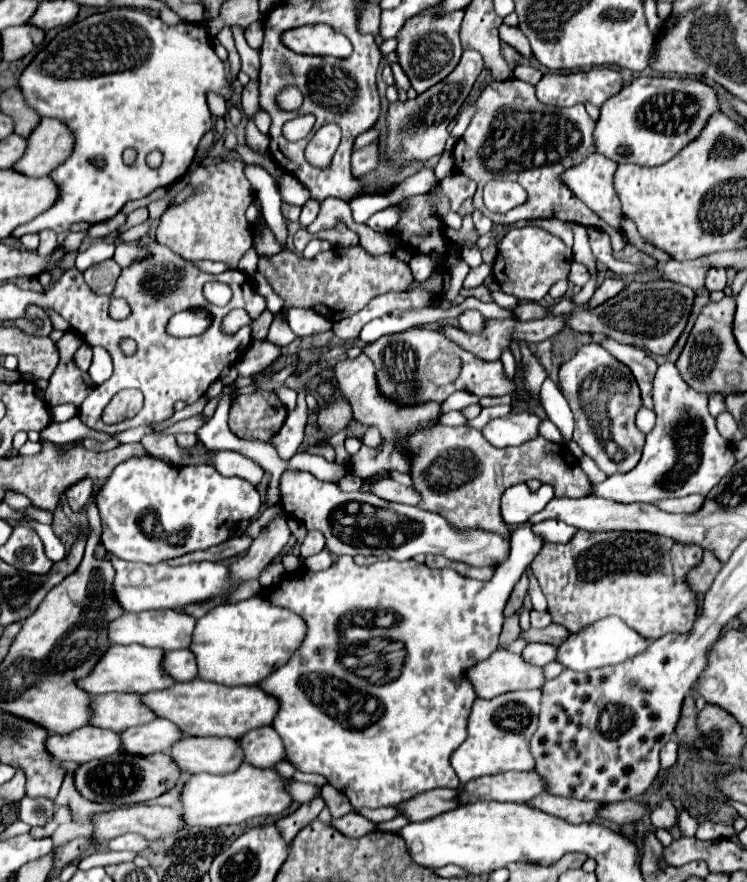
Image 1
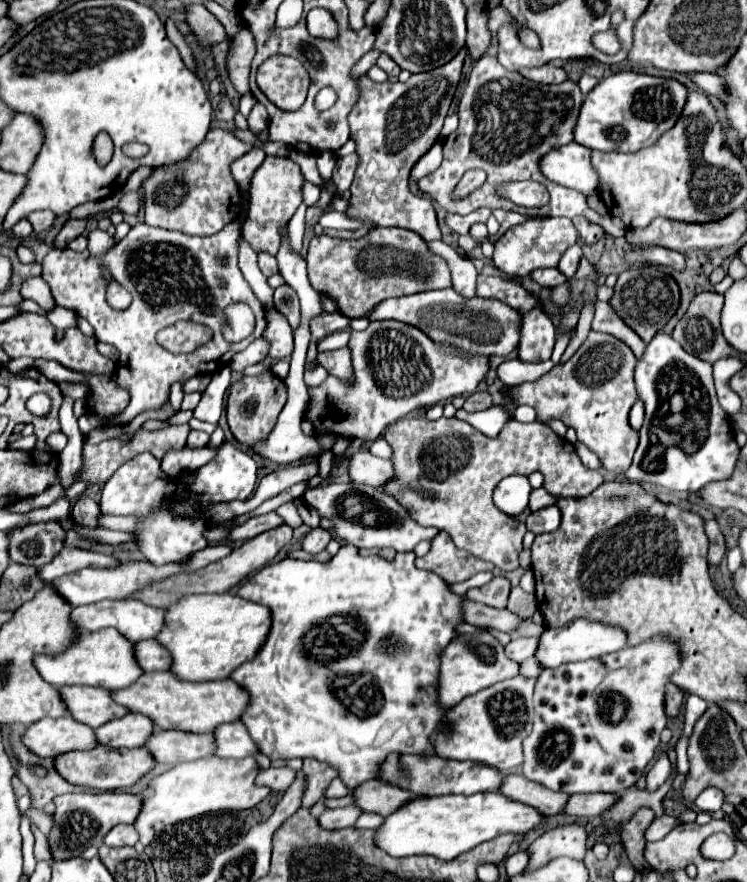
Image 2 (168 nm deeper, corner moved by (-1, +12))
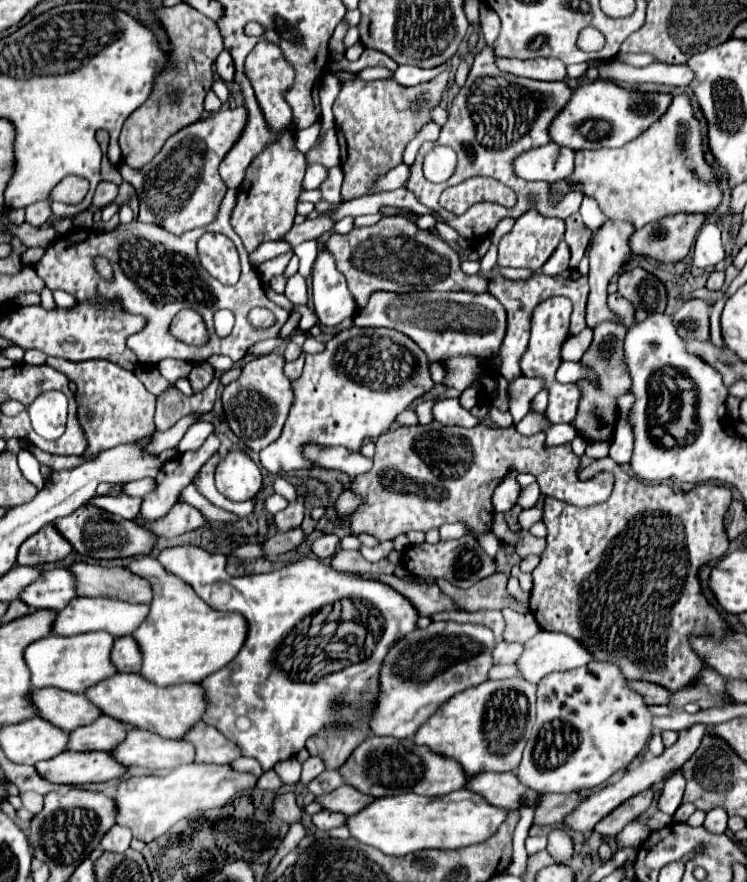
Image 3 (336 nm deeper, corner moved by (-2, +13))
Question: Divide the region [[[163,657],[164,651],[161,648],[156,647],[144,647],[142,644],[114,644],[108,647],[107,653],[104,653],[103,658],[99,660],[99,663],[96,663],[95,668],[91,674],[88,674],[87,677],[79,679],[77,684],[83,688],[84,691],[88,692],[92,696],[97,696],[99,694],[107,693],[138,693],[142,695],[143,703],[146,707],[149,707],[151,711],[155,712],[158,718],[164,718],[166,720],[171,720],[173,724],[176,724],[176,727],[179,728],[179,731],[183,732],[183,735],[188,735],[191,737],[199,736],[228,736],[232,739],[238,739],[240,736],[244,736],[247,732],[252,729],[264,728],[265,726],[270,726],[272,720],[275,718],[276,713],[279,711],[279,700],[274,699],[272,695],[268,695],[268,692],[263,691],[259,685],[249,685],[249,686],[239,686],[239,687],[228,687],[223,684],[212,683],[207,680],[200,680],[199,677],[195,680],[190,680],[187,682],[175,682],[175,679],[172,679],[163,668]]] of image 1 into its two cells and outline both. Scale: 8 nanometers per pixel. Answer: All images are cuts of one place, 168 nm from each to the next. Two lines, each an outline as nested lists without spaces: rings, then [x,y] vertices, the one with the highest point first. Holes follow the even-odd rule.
[[[114,644],[108,647],[107,653],[96,663],[87,677],[79,679],[77,684],[92,696],[107,693],[148,694],[159,689],[170,688],[175,684],[163,668],[164,651],[156,647],[144,647],[142,644]]]
[[[199,677],[187,682],[175,682],[170,688],[148,692],[148,694],[142,695],[142,700],[144,705],[155,712],[158,718],[171,720],[173,724],[176,724],[183,735],[191,737],[228,736],[236,740],[252,729],[270,726],[280,707],[279,700],[268,695],[268,692],[263,691],[259,685],[228,687],[207,680],[200,680]]]

